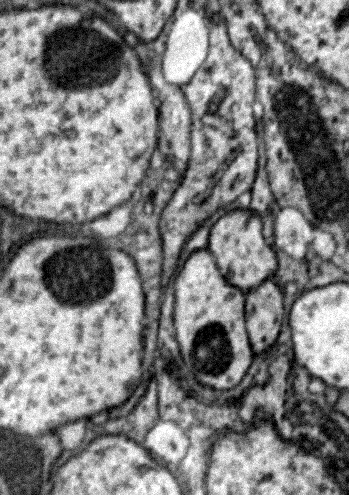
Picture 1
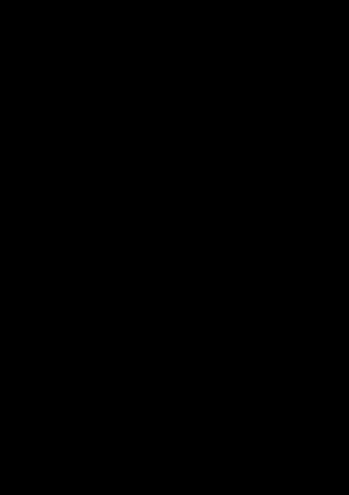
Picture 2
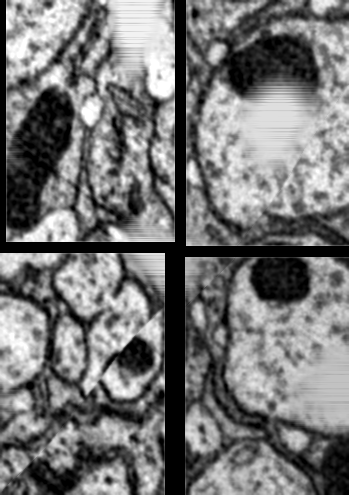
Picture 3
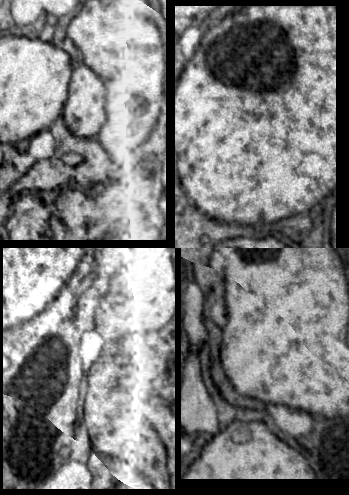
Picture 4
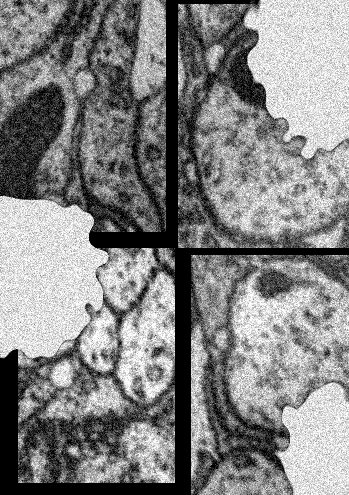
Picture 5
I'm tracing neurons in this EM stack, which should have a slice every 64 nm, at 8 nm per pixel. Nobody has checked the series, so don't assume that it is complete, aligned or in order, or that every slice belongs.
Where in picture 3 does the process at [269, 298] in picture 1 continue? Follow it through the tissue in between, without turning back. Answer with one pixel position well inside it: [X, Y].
[68, 362]

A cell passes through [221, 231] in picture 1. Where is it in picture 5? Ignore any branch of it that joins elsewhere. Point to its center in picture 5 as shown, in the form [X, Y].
[123, 261]

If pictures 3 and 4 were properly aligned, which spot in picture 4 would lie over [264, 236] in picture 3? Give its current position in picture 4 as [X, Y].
[224, 236]

